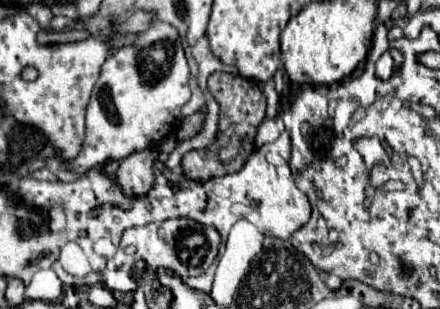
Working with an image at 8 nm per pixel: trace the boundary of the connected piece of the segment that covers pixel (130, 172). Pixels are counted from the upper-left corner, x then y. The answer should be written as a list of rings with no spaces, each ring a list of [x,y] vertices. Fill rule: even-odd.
[[[146,148],[122,160],[116,172],[116,182],[120,184],[126,196],[144,196],[152,188],[154,184],[152,164],[156,156],[158,156],[156,148]]]

